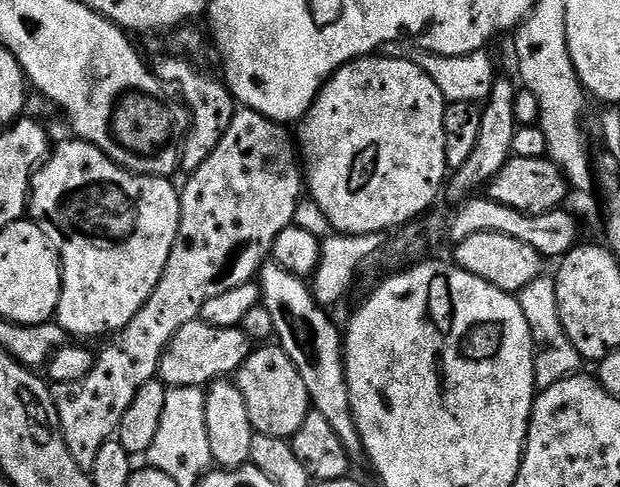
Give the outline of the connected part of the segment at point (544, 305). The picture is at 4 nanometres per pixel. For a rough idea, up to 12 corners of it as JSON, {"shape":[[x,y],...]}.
{"shape":[[556,280],[520,290],[540,390],[581,373],[558,312]]}

